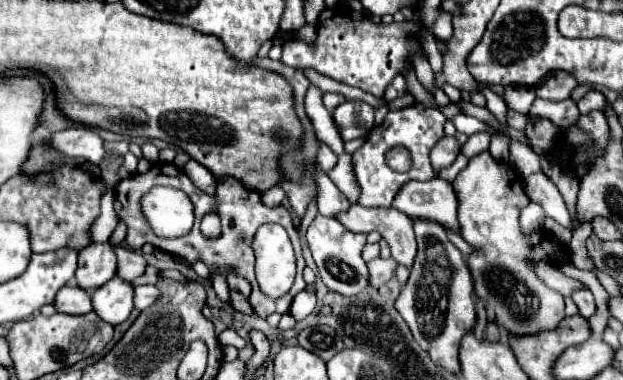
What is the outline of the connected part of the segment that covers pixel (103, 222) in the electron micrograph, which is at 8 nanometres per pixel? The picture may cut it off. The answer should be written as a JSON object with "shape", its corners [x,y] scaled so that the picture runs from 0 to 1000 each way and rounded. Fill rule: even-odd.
{"shape":[[[170,500],[164,516],[164,563],[148,595],[148,632],[173,637],[186,589],[189,589],[189,568],[183,558],[183,500]]]}

